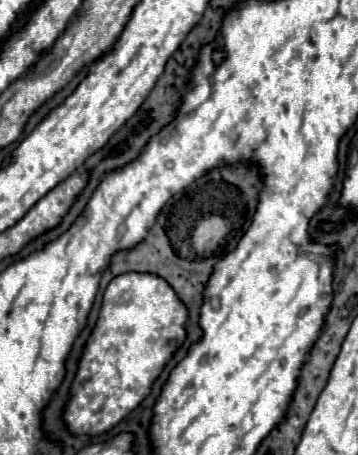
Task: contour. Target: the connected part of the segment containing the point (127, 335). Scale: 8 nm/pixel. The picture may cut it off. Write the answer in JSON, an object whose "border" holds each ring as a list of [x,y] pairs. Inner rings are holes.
{"border":[[[128,271],[126,275],[114,277],[104,291],[98,323],[84,347],[76,379],[72,383],[72,397],[64,413],[70,431],[76,435],[100,435],[120,423],[132,409],[136,409],[150,395],[152,385],[160,377],[166,363],[184,345],[186,323],[188,307],[180,301],[176,291],[164,277],[136,271]]]}

